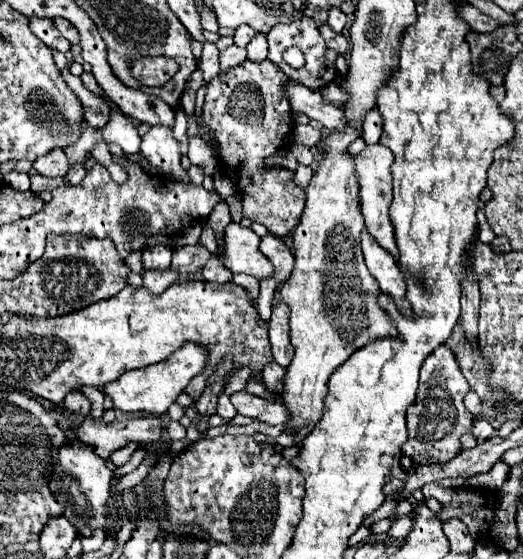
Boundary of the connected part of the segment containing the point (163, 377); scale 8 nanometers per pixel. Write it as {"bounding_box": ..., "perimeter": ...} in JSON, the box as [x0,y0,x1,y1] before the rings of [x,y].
{"bounding_box":[102,342,208,416],"perimeter":[[[186,342],[182,348],[178,348],[178,352],[174,352],[170,358],[166,358],[158,364],[124,372],[116,382],[110,382],[108,386],[104,386],[102,392],[106,396],[110,396],[114,400],[114,406],[124,412],[142,410],[146,414],[162,416],[168,410],[168,406],[172,402],[176,402],[178,394],[184,392],[184,388],[190,384],[190,380],[204,372],[206,364],[208,364],[206,348],[202,348],[202,344],[196,344],[196,342]]]}

